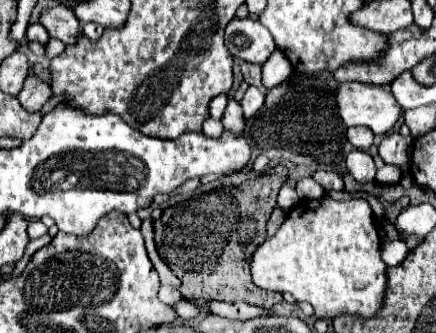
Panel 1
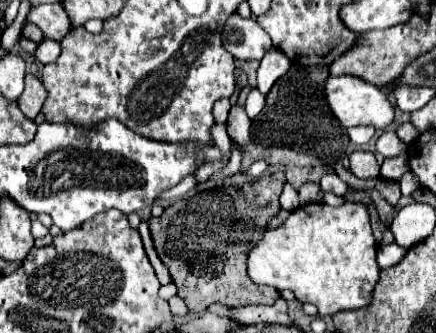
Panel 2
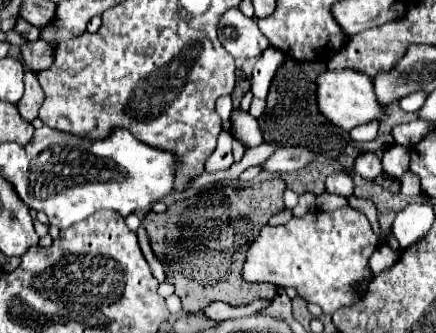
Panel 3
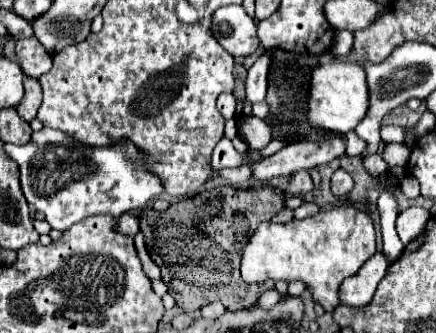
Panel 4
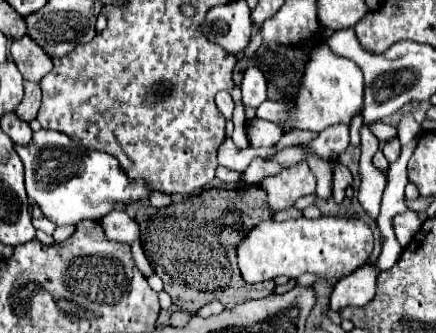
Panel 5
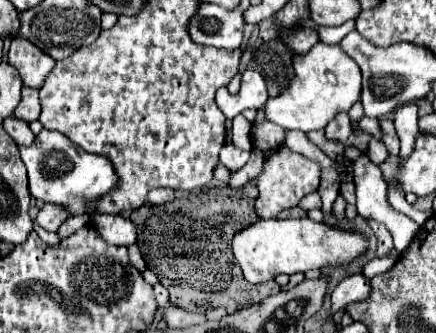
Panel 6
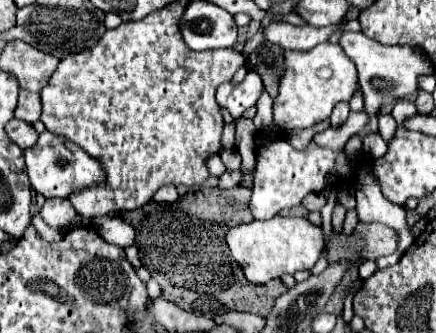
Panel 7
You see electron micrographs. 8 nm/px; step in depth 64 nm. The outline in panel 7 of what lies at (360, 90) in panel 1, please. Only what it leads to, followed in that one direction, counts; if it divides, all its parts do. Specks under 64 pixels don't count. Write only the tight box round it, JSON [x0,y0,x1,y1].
[274,44,358,130]

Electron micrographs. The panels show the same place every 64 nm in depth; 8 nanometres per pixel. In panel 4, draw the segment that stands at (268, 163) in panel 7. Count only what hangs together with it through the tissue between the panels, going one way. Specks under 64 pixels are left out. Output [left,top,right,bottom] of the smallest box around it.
[284,170,312,198]

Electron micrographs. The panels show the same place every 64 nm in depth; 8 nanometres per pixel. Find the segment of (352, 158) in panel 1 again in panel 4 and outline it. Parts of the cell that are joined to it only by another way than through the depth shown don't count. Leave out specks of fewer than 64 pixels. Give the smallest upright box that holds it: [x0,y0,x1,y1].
[362,154,388,176]

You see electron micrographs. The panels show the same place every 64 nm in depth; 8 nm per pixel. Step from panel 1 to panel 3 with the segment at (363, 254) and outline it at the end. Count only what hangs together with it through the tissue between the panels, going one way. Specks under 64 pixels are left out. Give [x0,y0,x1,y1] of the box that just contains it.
[244,206,378,314]

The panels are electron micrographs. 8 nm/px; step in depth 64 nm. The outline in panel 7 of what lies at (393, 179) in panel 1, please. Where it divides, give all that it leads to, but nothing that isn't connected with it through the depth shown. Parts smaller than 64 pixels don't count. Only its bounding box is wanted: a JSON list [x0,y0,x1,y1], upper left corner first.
[378,112,396,142]

